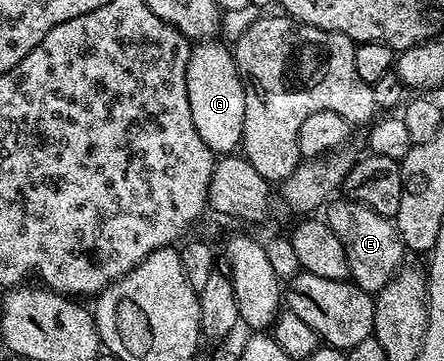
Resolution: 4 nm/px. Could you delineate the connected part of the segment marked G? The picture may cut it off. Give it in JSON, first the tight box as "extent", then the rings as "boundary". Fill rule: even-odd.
{"extent":[187,40,245,155],"boundary":[[[201,40],[190,49],[187,100],[191,104],[191,120],[195,120],[195,132],[203,136],[203,144],[207,144],[214,155],[232,155],[240,147],[243,136],[245,83],[241,81],[237,61],[228,45],[217,40]]]}

